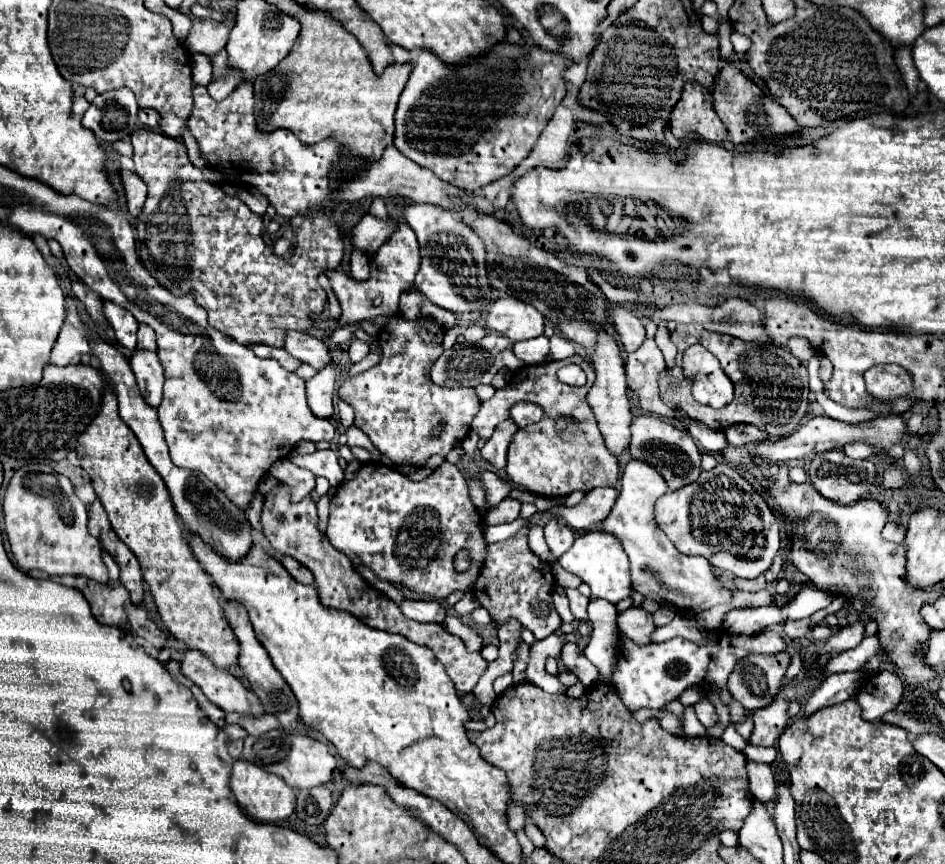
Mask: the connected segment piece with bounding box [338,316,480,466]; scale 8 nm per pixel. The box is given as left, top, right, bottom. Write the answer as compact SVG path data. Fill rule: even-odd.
M394 316L378 332L382 360L370 370L340 382L338 396L354 408L354 424L366 432L372 444L394 464L412 462L422 466L434 454L446 456L468 436L470 422L480 410L480 398L474 388L442 390L430 380L432 362L444 352L445 331L432 318L404 320ZM440 422L444 422L446 428L434 436L434 426Z

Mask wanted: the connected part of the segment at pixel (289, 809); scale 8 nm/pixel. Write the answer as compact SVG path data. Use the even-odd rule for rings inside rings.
M246 760L234 762L230 788L232 788L238 804L244 808L244 812L258 822L282 822L288 816L292 816L294 810L296 810L294 790L280 776L264 772L262 768L254 766L252 762L246 762Z

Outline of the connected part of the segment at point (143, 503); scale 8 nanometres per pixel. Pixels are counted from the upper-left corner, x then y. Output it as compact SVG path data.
M112 390L104 392L102 410L84 436L78 438L76 452L80 466L92 478L94 492L100 498L114 532L140 562L142 576L150 586L162 624L188 648L210 656L222 670L238 666L240 642L232 634L232 626L222 612L220 590L194 558L184 538L184 524L172 506L166 484L154 466L150 466L134 432L120 420L116 394Z

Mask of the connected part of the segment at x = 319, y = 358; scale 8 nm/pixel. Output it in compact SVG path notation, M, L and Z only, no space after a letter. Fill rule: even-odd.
M290 330L286 334L286 342L282 346L288 354L292 354L294 358L310 364L312 368L320 370L324 368L328 362L330 362L330 350L328 350L328 344L312 334L306 334L306 332L296 332L296 330Z

